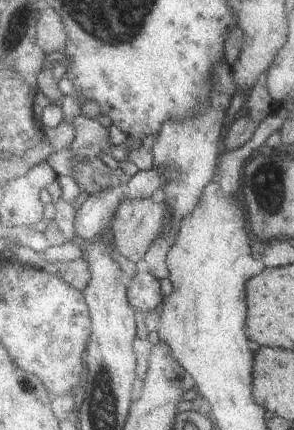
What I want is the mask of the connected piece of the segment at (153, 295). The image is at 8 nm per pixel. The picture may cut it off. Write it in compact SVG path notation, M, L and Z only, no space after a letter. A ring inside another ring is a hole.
M150 271L139 272L129 280L130 302L138 312L151 315L163 307L167 296L162 294L162 284Z

